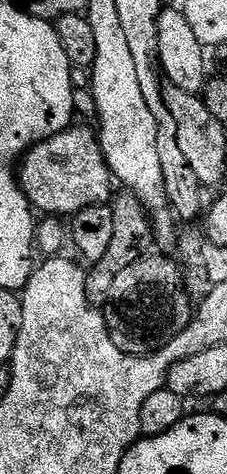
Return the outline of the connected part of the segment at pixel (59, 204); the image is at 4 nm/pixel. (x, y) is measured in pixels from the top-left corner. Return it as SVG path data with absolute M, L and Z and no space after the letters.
M76 128L63 129L58 135L38 143L19 162L20 189L37 214L68 219L86 207L106 205L113 200L114 178L104 158L97 130Z

